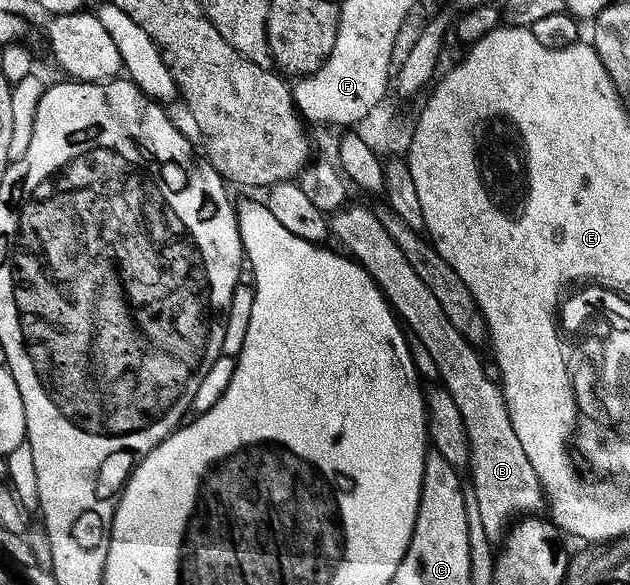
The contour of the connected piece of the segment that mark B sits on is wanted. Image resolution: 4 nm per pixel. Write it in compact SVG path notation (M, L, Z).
M352 204L339 208L329 217L333 239L338 239L343 244L341 247L378 283L379 290L386 296L386 301L408 329L409 335L419 339L436 362L441 387L452 394L452 402L456 402L460 418L464 420L464 430L468 434L468 470L471 471L470 480L474 483L471 485L476 494L476 506L480 506L484 534L488 534L492 542L501 541L515 518L541 513L538 512L541 508L543 511L544 493L542 483L532 470L532 462L528 462L524 449L516 439L516 430L512 430L512 418L506 409L499 381L492 376L490 380L489 374L482 369L479 349L469 344L460 330L456 330L456 326L448 322L444 309L440 307L440 302L436 302L432 290L428 290L424 281L412 271L400 246L396 246L396 242L388 238L388 230L384 230L377 213Z

